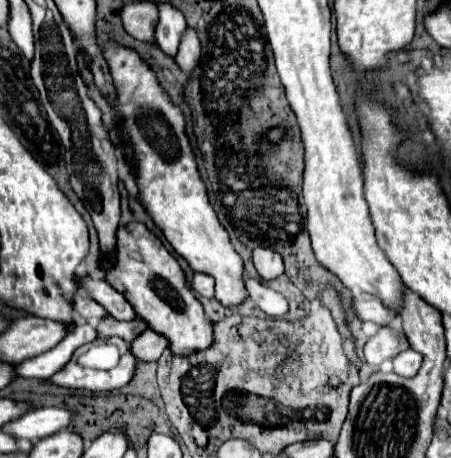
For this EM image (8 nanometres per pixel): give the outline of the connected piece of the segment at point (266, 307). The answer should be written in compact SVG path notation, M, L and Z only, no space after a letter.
M244 275L244 283L246 283L246 291L248 297L268 315L274 319L280 319L286 311L288 311L288 301L276 293L274 289L270 289L262 279L254 279L250 275Z

